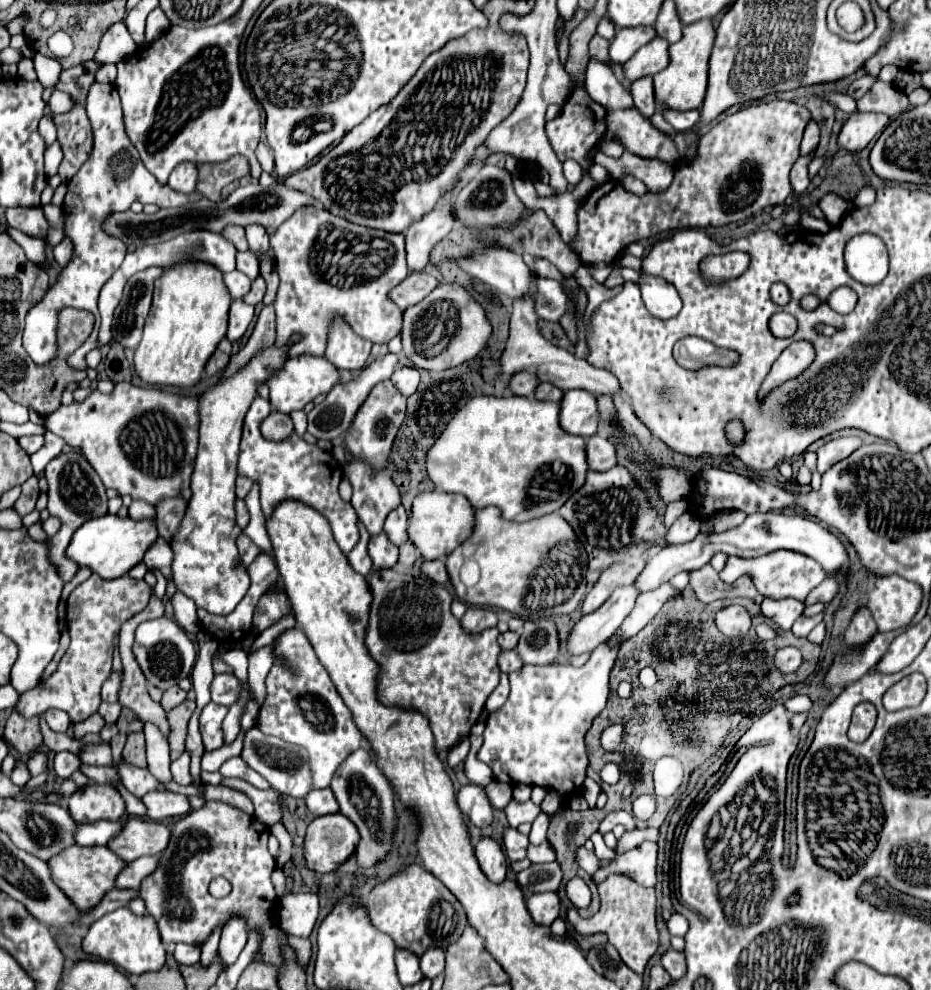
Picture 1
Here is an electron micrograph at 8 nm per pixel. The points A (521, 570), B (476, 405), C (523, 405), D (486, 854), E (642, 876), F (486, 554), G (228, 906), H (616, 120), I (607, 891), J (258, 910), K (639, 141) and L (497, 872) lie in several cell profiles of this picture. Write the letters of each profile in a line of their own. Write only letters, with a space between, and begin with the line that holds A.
A F
B C
D L
E
G J
H K
I

